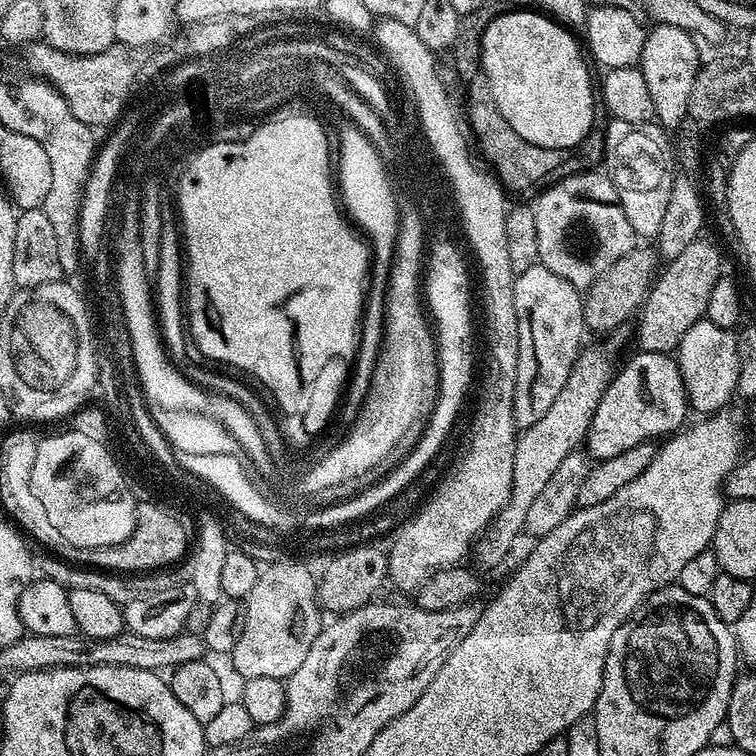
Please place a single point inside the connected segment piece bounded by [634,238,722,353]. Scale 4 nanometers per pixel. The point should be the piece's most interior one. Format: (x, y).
(679, 298)

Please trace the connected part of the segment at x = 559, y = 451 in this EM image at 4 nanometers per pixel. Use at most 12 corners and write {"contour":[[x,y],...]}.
{"contour":[[621,326],[580,354],[517,435],[512,493],[474,548],[503,562],[538,490],[585,443],[630,340]]}

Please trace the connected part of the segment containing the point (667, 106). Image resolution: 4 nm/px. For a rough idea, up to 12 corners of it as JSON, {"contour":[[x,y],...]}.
{"contour":[[659,23],[638,67],[655,119],[672,130],[688,116],[702,57],[697,37]]}

